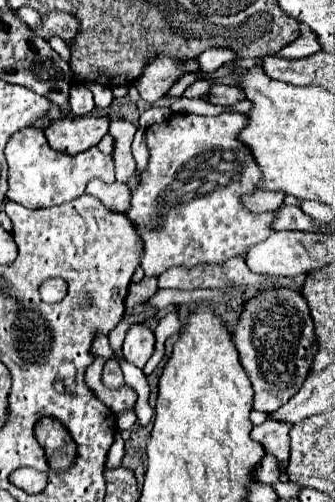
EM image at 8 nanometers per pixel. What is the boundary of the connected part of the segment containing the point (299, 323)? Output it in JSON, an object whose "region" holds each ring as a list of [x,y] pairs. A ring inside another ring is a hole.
{"region":[[[289,287],[257,291],[255,297],[243,303],[233,337],[241,365],[255,389],[253,409],[263,413],[277,411],[301,389],[317,353],[317,341],[305,297]]]}

